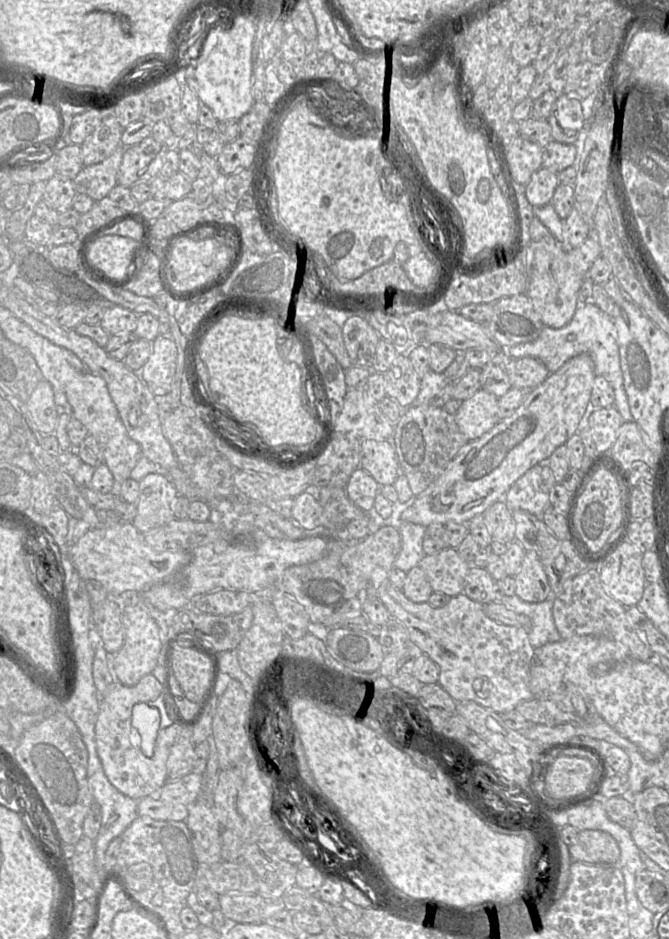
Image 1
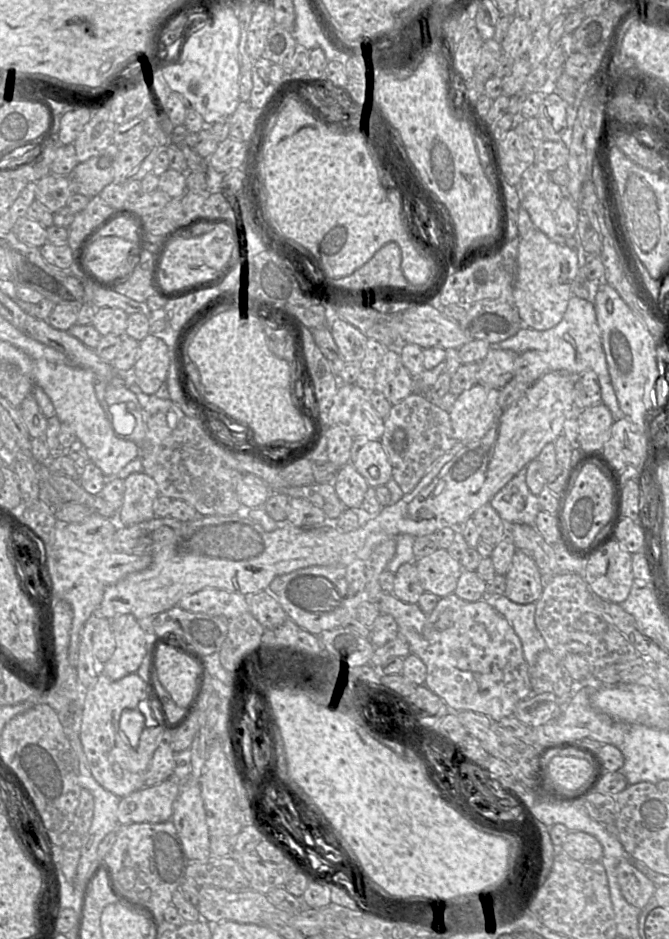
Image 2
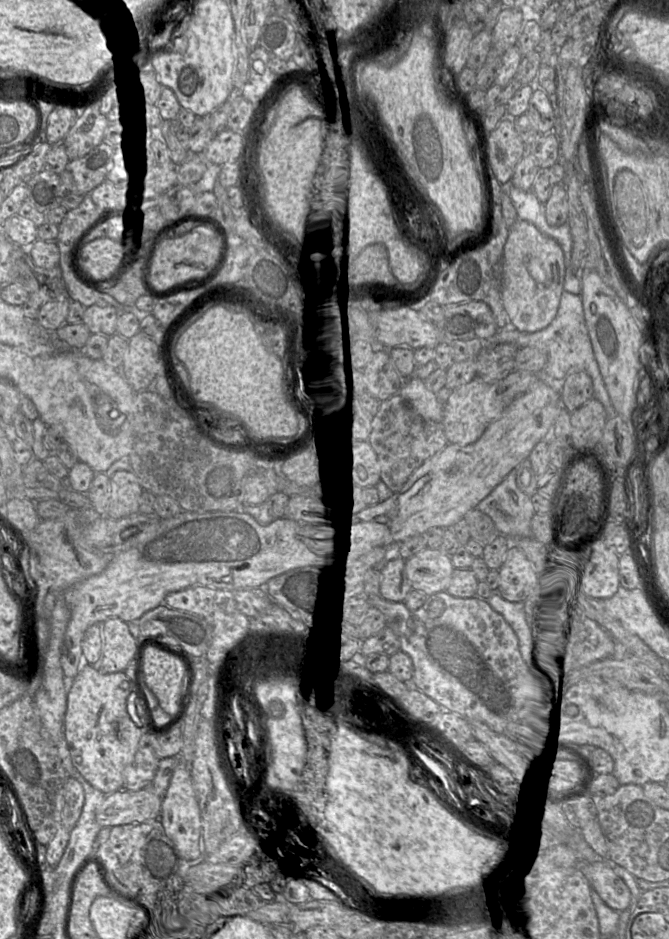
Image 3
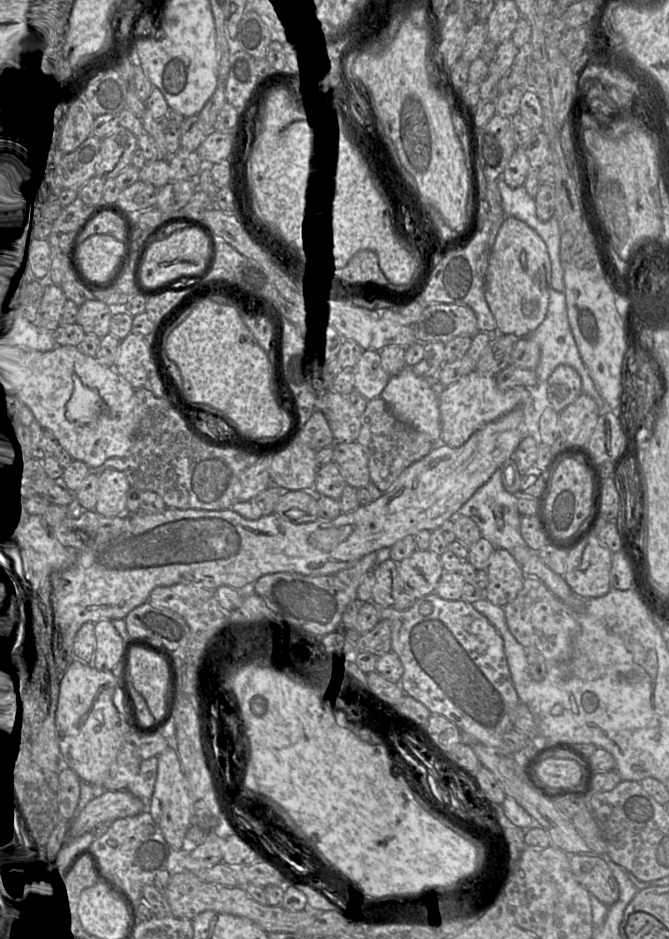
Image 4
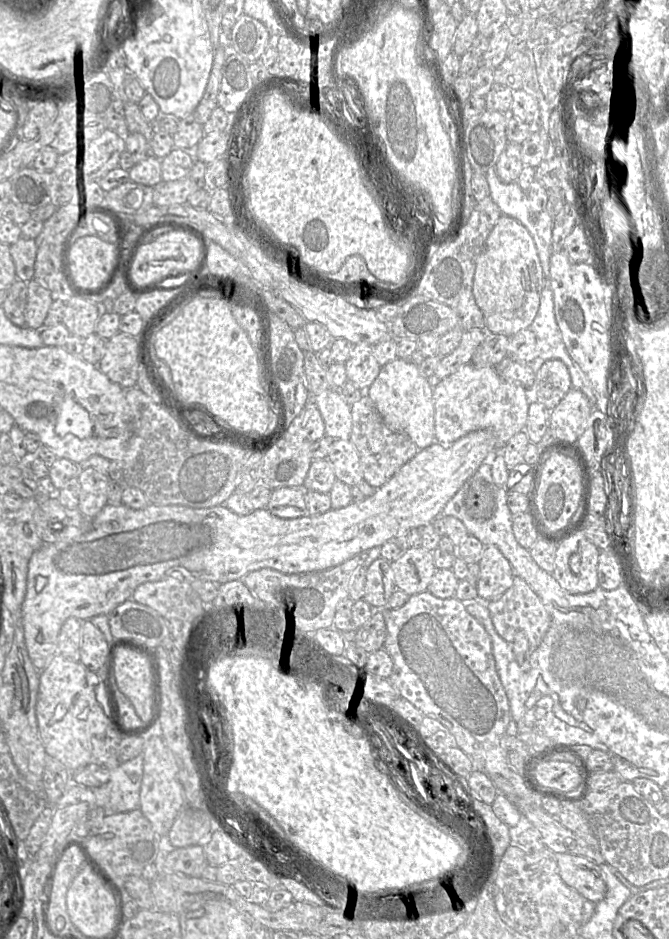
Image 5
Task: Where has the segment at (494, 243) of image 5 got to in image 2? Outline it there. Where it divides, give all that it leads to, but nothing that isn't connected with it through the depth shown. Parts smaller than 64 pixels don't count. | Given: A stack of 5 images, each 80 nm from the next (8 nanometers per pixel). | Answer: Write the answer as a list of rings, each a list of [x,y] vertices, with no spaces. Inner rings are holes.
[[[537,228],[519,236],[512,301],[525,327],[547,330],[562,320],[569,300],[573,296],[574,281],[581,265],[580,251],[573,246],[564,246],[553,241]]]

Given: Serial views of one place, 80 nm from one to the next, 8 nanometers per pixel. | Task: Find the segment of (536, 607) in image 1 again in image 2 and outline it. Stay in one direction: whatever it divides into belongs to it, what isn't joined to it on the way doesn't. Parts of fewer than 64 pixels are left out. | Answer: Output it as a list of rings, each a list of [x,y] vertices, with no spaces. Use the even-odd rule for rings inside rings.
[[[505,595],[492,598],[492,606],[513,627],[522,643],[528,666],[532,666],[538,655],[547,649],[547,643],[535,624],[536,604],[518,604]]]

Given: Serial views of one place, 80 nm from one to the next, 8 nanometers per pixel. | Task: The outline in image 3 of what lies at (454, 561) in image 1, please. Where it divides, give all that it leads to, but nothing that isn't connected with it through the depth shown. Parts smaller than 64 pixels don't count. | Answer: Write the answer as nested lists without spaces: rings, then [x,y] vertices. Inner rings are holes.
[[[426,548],[405,560],[405,571],[413,589],[428,596],[446,591],[455,567],[451,556]]]

